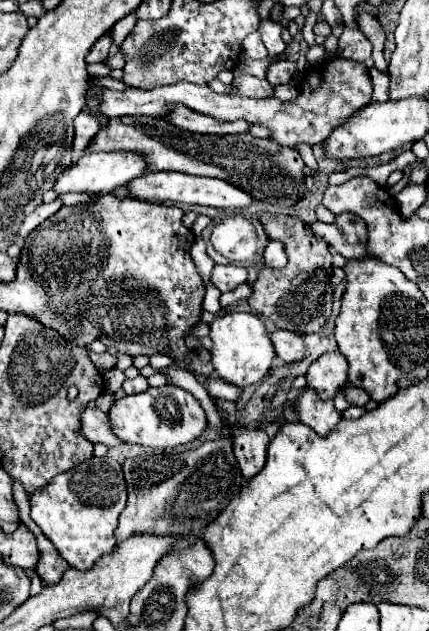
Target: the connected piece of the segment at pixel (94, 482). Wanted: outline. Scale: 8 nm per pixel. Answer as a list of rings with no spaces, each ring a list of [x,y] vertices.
[[[104,456],[76,464],[58,474],[44,488],[30,494],[30,516],[60,556],[76,570],[90,570],[94,562],[116,548],[116,524],[126,506],[126,482],[116,460]]]

